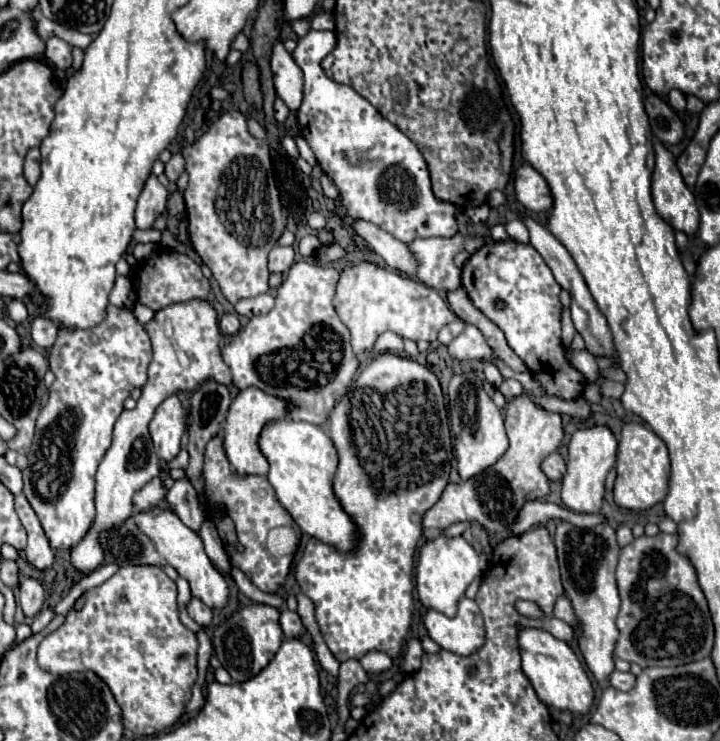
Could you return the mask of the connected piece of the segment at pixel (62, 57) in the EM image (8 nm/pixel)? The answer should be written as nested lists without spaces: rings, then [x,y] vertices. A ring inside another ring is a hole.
[[[50,38],[46,40],[46,52],[44,52],[46,60],[50,60],[56,68],[70,68],[72,66],[72,46],[66,44],[64,40],[60,38]]]

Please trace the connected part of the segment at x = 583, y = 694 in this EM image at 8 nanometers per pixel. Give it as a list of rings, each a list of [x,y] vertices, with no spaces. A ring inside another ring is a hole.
[[[518,628],[518,648],[522,656],[522,672],[546,706],[572,710],[574,716],[582,716],[590,710],[594,700],[590,678],[566,642],[540,628]]]

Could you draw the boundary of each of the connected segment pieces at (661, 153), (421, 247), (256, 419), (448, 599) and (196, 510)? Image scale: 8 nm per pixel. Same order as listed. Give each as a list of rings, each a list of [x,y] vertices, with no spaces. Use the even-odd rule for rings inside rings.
[[[656,144],[656,168],[652,176],[652,196],[658,214],[684,234],[694,234],[700,224],[700,214],[694,202],[694,194],[686,188],[672,154]]]
[[[460,232],[452,238],[426,238],[426,242],[422,242],[422,238],[414,240],[410,244],[410,250],[414,252],[418,262],[422,264],[418,268],[418,280],[434,290],[456,290],[461,284],[461,269],[454,264],[454,256],[462,250],[476,252],[480,246],[490,244],[490,242],[494,242],[490,236],[478,238],[478,236],[470,236],[470,234],[460,234]]]
[[[246,388],[234,398],[234,402],[230,404],[226,424],[224,424],[224,452],[226,452],[228,462],[232,464],[234,474],[238,476],[266,476],[268,474],[266,458],[258,450],[258,436],[266,422],[284,418],[286,408],[288,408],[286,400],[278,400],[276,396],[266,396],[258,388]]]
[[[438,536],[434,542],[426,542],[420,548],[420,560],[416,566],[416,586],[420,602],[426,608],[438,610],[450,618],[456,616],[456,606],[460,598],[464,596],[470,582],[484,574],[488,570],[488,556],[482,552],[476,552],[462,536],[458,538],[446,538]]]
[[[188,478],[176,480],[166,498],[172,504],[174,512],[178,514],[178,518],[188,528],[198,532],[200,524],[204,522],[204,516],[202,516],[202,510],[200,510],[200,504],[198,504],[198,496],[196,496],[196,490],[194,490],[192,482]]]

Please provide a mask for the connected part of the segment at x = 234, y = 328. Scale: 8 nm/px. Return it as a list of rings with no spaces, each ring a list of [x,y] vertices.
[[[224,314],[220,318],[220,330],[222,334],[236,334],[240,330],[240,320],[236,318],[236,314]]]

